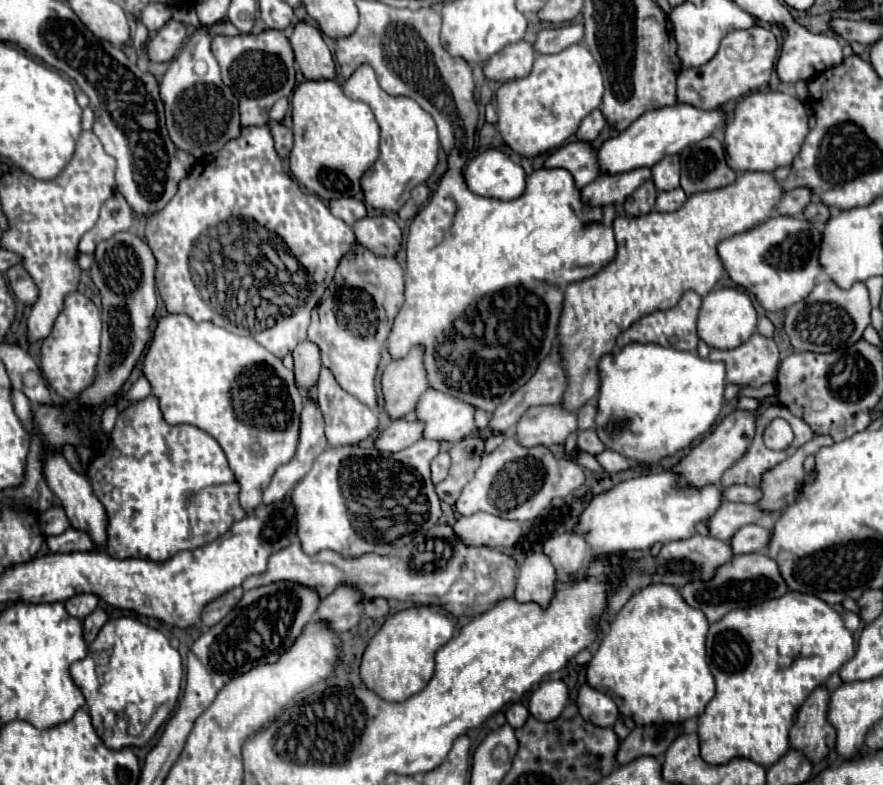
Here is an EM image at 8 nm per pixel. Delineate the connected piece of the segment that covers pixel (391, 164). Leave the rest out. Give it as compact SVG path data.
M361 65L343 85L343 93L349 99L363 101L371 107L379 127L381 127L381 155L377 163L363 175L361 187L365 193L365 203L381 211L399 211L403 203L409 201L409 193L415 185L427 181L437 165L439 137L433 117L419 107L411 97L391 97L385 93L375 77L371 65Z

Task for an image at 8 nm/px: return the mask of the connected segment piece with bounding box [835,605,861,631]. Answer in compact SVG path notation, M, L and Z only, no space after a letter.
M835 605L835 611L843 617L845 627L847 627L849 631L857 631L857 629L859 629L861 619L859 619L859 615L857 615L857 613L853 613L853 611L845 611L845 609L843 609L843 605Z

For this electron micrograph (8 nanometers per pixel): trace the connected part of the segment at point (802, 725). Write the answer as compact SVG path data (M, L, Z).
M817 687L797 713L791 729L791 747L803 751L813 763L821 761L833 747L837 731L827 719L829 689Z

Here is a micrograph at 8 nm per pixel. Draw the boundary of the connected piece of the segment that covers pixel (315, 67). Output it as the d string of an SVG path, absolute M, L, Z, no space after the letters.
M299 23L293 29L293 35L289 37L291 47L295 51L295 61L309 81L323 81L323 79L335 79L335 63L333 55L323 41L323 35L319 29Z

